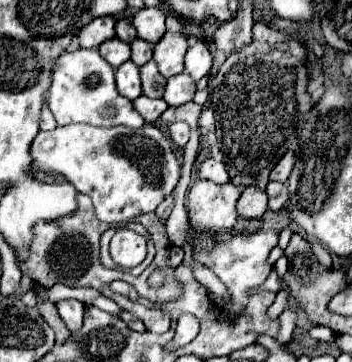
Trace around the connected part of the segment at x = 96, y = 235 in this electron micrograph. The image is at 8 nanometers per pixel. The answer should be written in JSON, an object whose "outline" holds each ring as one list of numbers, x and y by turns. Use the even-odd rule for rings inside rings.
{"outline":[[79,194,79,206,77,206,77,212,73,216,67,216,67,218,61,218,57,222,39,222,35,228,33,228,33,242,31,242,31,256,29,260,21,262,19,268,23,274,31,274,33,280,45,288,51,288,55,284,67,284,67,286,91,286,91,288,97,288,97,290,103,290,103,288,109,288,109,284,113,280,125,280,129,284,135,286,135,290,155,302,155,304,163,304,163,302,169,302,169,300,175,300,181,296,183,292,183,286,175,280,173,276,173,270,165,264,169,260,169,250,171,250,171,242,167,238,167,232,165,232,165,224,157,218,155,212,149,212,149,214,141,214,137,218,145,228,147,232,151,234,153,242,155,242,155,248,157,248,157,254,155,254,155,260,151,262,151,266,147,266,143,270,141,276,131,276,127,272,117,272,117,270,107,270,99,264,99,246,97,246,97,240,101,238,103,234,103,222,97,220,95,212,93,212,93,206,89,204,89,196,83,196],[155,268,161,268,165,274,167,274,167,280,165,280,165,286,163,288,149,288,147,286,147,278,151,274,151,270]]}

